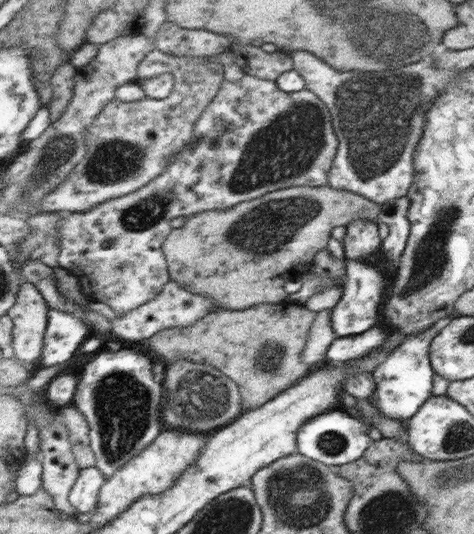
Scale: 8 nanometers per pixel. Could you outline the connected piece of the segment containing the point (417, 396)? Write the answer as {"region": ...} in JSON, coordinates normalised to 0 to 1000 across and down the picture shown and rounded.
{"region":[[[939,594],[909,609],[909,616],[897,624],[880,624],[854,631],[852,640],[838,648],[829,661],[821,659],[804,684],[793,684],[791,695],[783,700],[789,715],[789,730],[774,749],[812,783],[831,787],[861,787],[886,758],[914,740],[914,706],[918,695],[911,691],[905,657],[914,631],[947,607],[949,597]]]}

